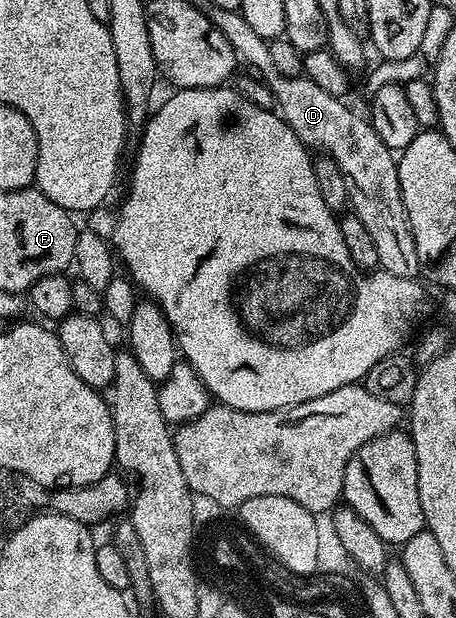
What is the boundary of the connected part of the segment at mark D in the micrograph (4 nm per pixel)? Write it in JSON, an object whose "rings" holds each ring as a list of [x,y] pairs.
{"rings":[[[272,63],[263,67],[263,79],[275,95],[278,114],[297,133],[308,149],[328,155],[341,169],[349,189],[350,210],[365,225],[373,246],[377,248],[379,267],[402,279],[418,280],[421,275],[417,245],[413,241],[407,210],[399,184],[399,165],[396,152],[390,151],[377,137],[373,125],[366,118],[354,115],[338,95],[325,93],[303,75],[285,77],[277,73]]]}

